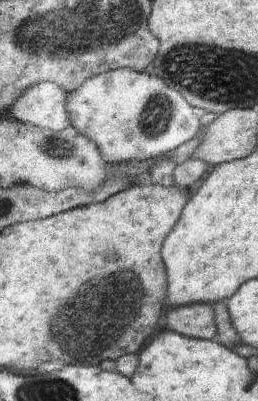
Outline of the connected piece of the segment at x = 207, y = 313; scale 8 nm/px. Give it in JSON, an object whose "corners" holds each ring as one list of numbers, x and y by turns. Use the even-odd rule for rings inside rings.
{"corners":[[190,304,189,306,169,307,165,313,165,324,171,331,194,339,211,341,215,338,215,314,212,304]]}

